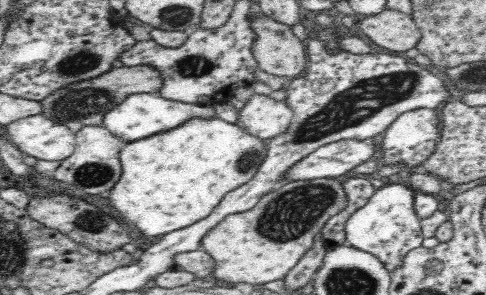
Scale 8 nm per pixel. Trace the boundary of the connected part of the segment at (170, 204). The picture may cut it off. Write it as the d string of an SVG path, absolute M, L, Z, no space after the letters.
M218 117L216 118L190 118L187 122L181 123L178 127L172 128L168 131L160 132L156 135L146 136L144 139L136 140L135 142L127 142L125 146L120 150L120 163L122 173L120 175L120 183L116 183L116 187L112 187L110 190L110 202L114 203L116 210L120 211L126 220L130 219L134 223L135 227L146 236L158 237L170 233L170 231L176 231L176 229L182 229L186 225L192 225L204 217L208 217L214 207L222 202L222 199L233 190L248 183L254 175L258 172L260 163L264 161L266 157L266 147L263 139L260 139L250 133L246 132L244 128L238 126L238 123L228 123Z

